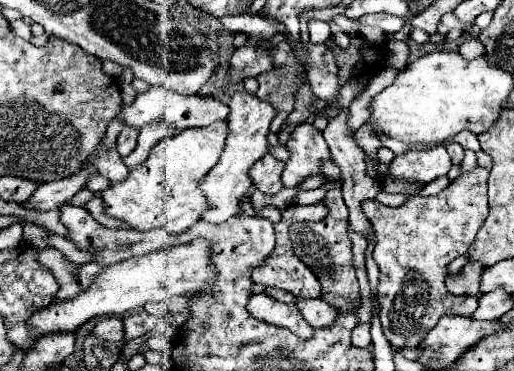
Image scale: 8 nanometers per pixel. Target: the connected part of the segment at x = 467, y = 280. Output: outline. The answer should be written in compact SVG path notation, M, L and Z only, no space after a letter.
M469 261L457 277L447 277L447 289L453 295L473 295L473 297L477 297L479 277L481 277L483 269L485 269L485 265L481 265L477 261Z

